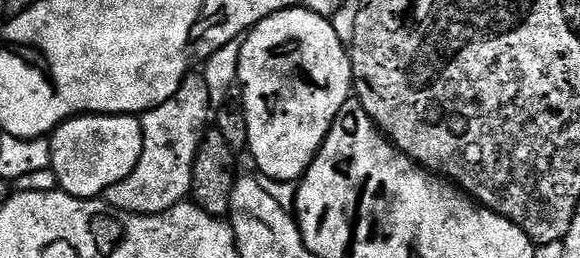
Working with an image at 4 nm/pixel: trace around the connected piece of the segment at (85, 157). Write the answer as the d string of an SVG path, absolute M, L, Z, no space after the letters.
M85 114L73 116L67 122L61 122L50 135L52 146L51 170L56 174L56 184L75 198L100 198L118 180L126 180L138 160L142 160L144 133L140 127L140 118L130 114Z

